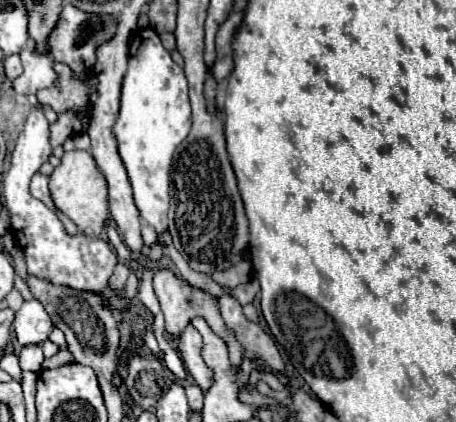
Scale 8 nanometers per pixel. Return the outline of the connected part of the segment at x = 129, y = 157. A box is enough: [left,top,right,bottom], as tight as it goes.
[113,28,191,236]

